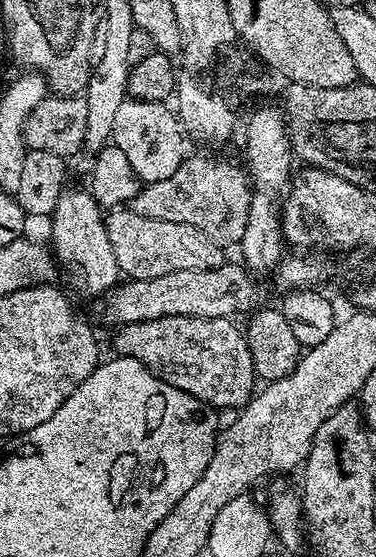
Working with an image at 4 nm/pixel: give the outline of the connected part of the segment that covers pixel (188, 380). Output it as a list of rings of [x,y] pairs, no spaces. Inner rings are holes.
[[[182,315],[129,322],[119,327],[116,346],[120,350],[117,351],[138,359],[147,370],[165,375],[180,374],[180,390],[201,403],[243,408],[251,401],[258,379],[245,331],[241,327],[239,330],[234,323],[232,318]]]

